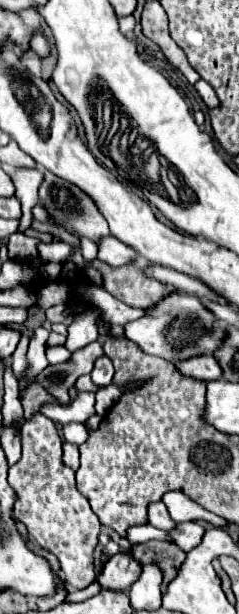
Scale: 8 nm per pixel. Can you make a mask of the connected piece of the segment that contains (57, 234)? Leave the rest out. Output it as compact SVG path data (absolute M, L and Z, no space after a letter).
M37 205L32 209L32 223L31 227L39 232L50 233L53 237L58 238L72 247L72 252L77 252L80 249L80 241L75 236L66 232L62 227L55 226L50 224L50 218L41 205Z

